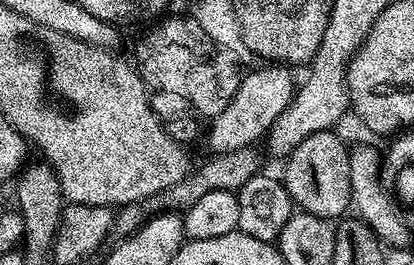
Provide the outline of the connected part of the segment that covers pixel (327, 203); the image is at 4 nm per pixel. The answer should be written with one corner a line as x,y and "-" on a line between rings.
328,130
309,134
293,154
286,157
287,169
281,175
281,183
286,186
292,201
302,211
316,215
327,221
334,221
334,216
342,217
346,208
352,207
351,179
349,178
349,158
352,149
338,136
338,131

